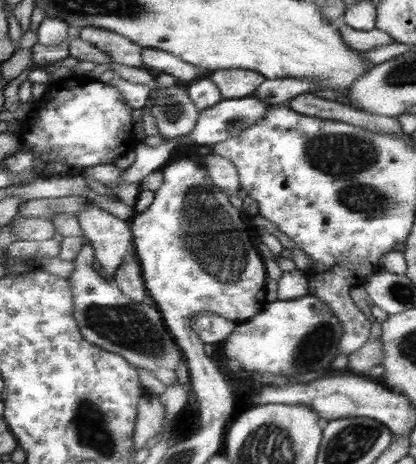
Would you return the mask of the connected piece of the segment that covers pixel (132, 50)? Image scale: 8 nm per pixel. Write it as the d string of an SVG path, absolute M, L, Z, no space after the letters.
M85 26L79 29L79 37L105 52L113 62L124 66L145 67L142 62L143 48L115 32L95 26Z

